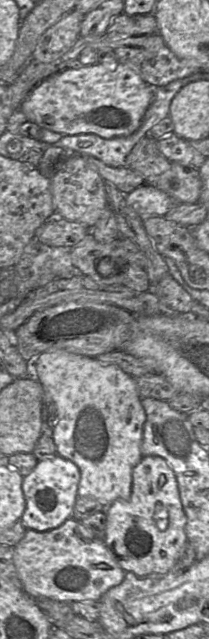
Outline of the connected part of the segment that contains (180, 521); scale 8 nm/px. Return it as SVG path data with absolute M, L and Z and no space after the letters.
M144 456L132 470L129 499L116 500L106 509L104 542L116 563L138 577L166 574L177 564L185 543L187 518L175 474L161 457Z

